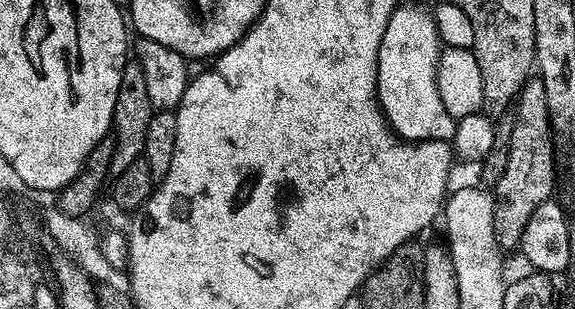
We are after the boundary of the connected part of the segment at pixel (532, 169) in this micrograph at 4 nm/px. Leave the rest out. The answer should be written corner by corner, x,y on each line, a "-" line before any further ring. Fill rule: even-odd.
540,76
530,77
521,87
520,96
514,102
515,109
516,121
511,126
509,159
502,166
502,172
495,178
494,184
495,231
504,251
515,250
519,246
522,230
530,220
530,215
534,215
534,210
553,196
558,185
556,148
549,138
552,124
546,107
546,87

